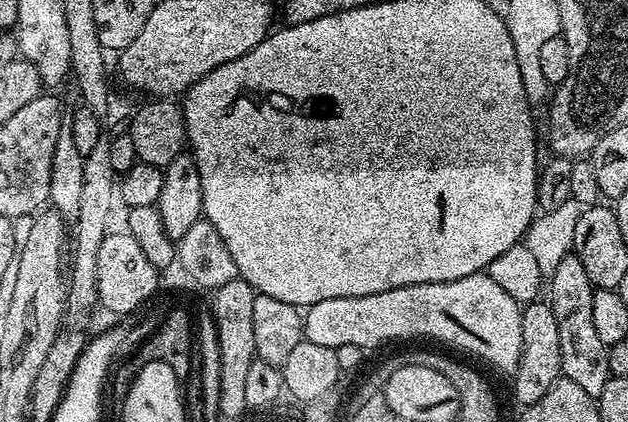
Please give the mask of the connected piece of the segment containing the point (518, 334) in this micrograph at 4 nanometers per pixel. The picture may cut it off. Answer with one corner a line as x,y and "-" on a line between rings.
488,272
472,273
463,279
455,279
454,281
440,281
439,283
427,283
426,285
408,285
407,287
399,287
391,291
383,291
375,295
363,295
362,297
340,297
339,299
323,299
319,303
308,306
303,313
303,337
304,340
311,343
320,343
322,347
331,347
338,349
344,345
359,345
362,347
370,347
369,345
381,345
384,341
397,341
400,337
434,337
437,341
442,341
445,345
454,345
457,349
466,349
469,353
474,353
477,357
482,357
485,361
490,361
497,369
502,369
506,375
512,374
516,370
519,359
521,358
521,348
523,347
523,323
521,322
522,306
515,299
511,299
511,295
507,295
507,291
503,291
503,287
499,287
499,283
495,283
495,279
489,277

